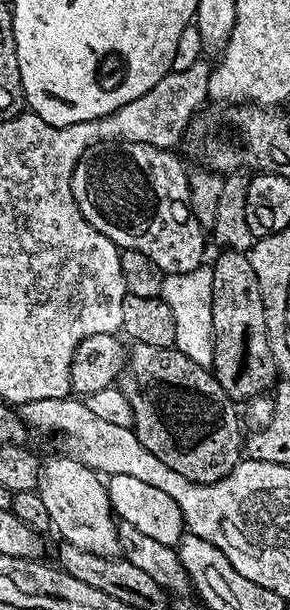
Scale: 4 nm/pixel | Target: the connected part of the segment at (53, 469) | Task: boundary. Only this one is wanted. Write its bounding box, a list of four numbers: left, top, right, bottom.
[39,453,121,559]

